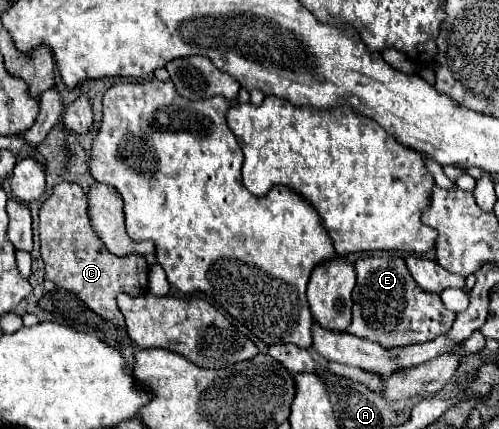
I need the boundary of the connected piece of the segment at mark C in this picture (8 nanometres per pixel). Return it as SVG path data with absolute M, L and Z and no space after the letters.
M62 183L40 209L40 255L46 267L46 279L54 281L70 293L76 293L82 303L102 319L124 327L124 315L116 305L118 293L132 297L148 293L148 263L142 255L112 255L96 237L88 223L86 193L76 183Z

